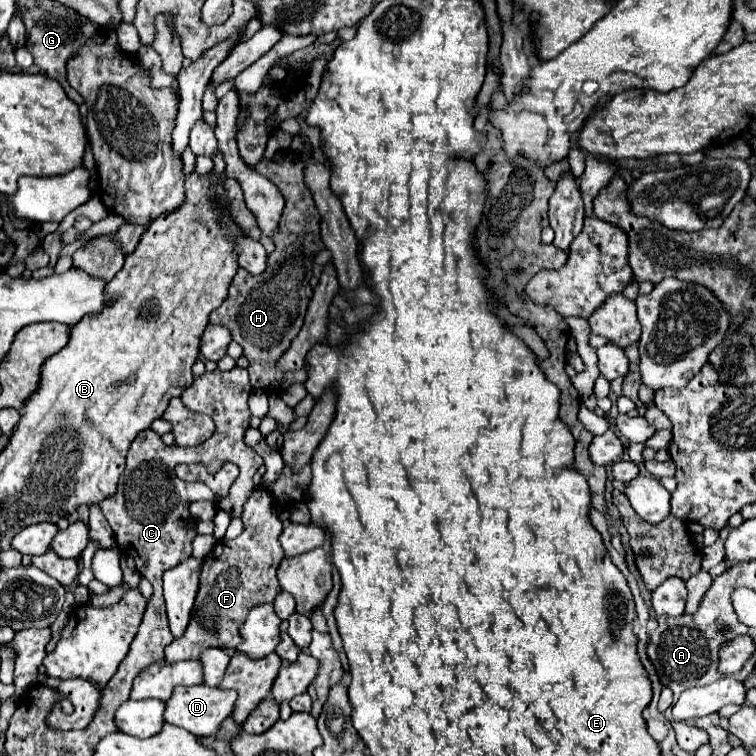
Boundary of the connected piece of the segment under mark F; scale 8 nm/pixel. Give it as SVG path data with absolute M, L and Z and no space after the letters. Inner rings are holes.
M254 489L252 491L248 503L244 505L242 519L244 519L246 531L242 535L238 535L236 539L220 539L216 543L216 549L212 549L204 557L202 573L200 573L200 589L198 589L196 603L194 603L194 609L192 609L190 625L188 625L186 633L182 635L182 639L172 641L164 649L164 657L166 657L168 663L178 663L178 661L184 661L184 659L198 659L200 651L206 651L210 647L222 647L222 649L234 651L238 647L238 643L242 643L240 627L246 621L248 611L258 603L272 603L276 599L276 595L280 593L276 569L278 569L278 565L284 557L284 551L278 543L278 535L282 533L282 523L276 515L274 501L266 489Z

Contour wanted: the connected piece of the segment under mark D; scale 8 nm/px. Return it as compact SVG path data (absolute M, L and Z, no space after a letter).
M206 685L176 687L172 697L166 701L164 717L166 717L166 723L184 727L194 735L214 735L214 731L218 731L218 727L224 723L224 719L232 715L236 697L238 697L236 691L220 689L220 687L206 687Z

